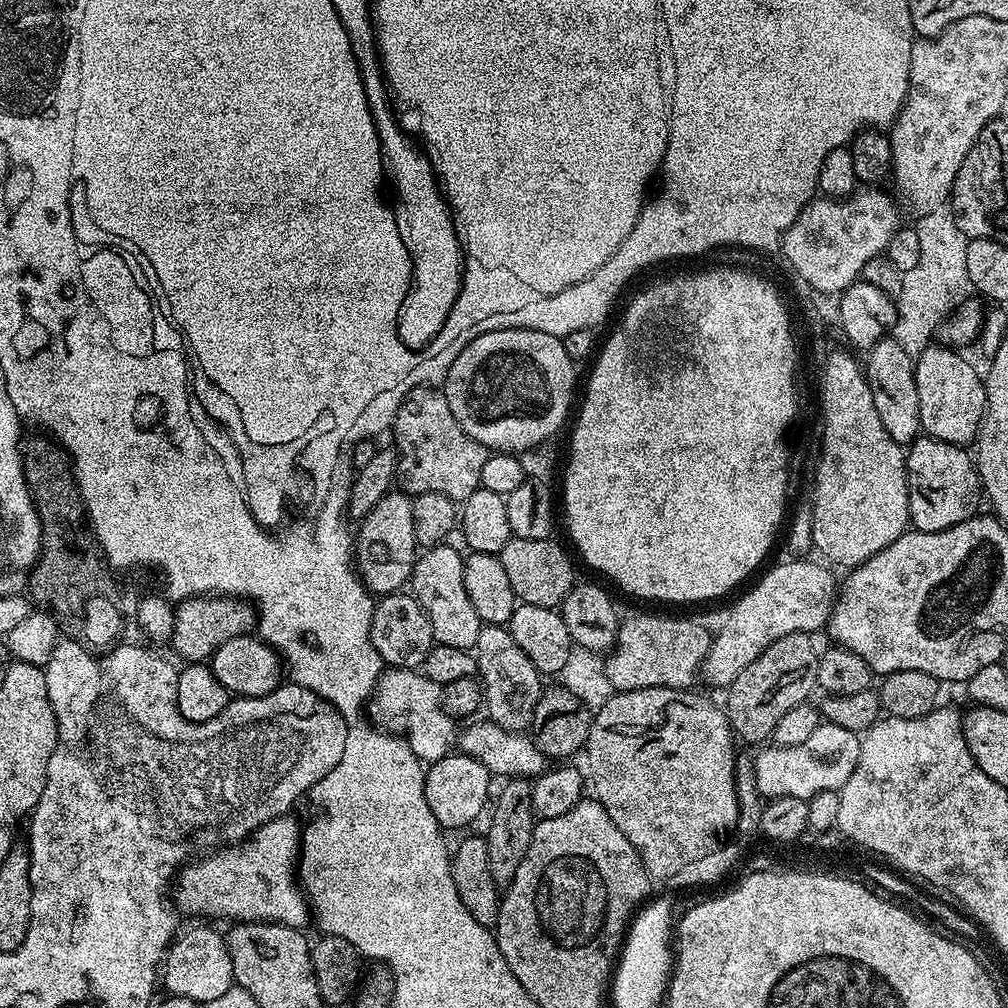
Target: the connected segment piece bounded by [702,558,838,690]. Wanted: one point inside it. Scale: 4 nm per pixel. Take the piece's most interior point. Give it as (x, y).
(797, 596)

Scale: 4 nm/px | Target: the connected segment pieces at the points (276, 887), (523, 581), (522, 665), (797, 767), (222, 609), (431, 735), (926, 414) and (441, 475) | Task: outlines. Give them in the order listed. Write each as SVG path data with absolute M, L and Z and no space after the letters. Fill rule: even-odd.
M285 814L274 818L247 840L217 847L211 854L201 855L201 860L185 863L174 880L175 907L181 913L229 916L232 922L260 920L303 929L310 920L310 905L298 883L302 828L294 817Z
M513 536L498 553L510 586L514 586L514 594L519 603L559 609L564 603L566 594L570 594L570 590L577 583L578 577L572 569L571 558L564 553L563 546L555 544L554 541L552 538L535 540Z
M481 625L474 655L477 675L485 694L487 717L493 724L511 732L525 731L531 725L533 712L544 689L542 674L503 625Z
M822 722L807 742L802 742L798 746L764 746L757 752L760 753L754 756L753 768L754 776L757 778L757 790L762 797L789 796L809 800L814 794L822 794L822 790L839 792L842 786L846 786L850 774L854 774L854 766L858 766L860 736L850 730L845 730L842 726Z
M190 596L175 605L173 632L170 646L184 662L204 662L230 638L247 636L257 627L258 617L255 607L238 596Z
M389 667L381 672L370 697L370 712L371 708L371 723L393 734L402 734L422 762L440 760L457 743L457 721L444 709L441 685L435 684L423 671Z
M929 346L915 357L918 408L921 411L921 429L942 442L968 446L980 434L980 423L986 410L984 376L952 346Z
M418 387L405 394L392 420L390 434L396 439L395 483L399 491L413 498L427 492L446 494L451 500L462 502L480 487L482 466L490 450L462 430L439 387Z

